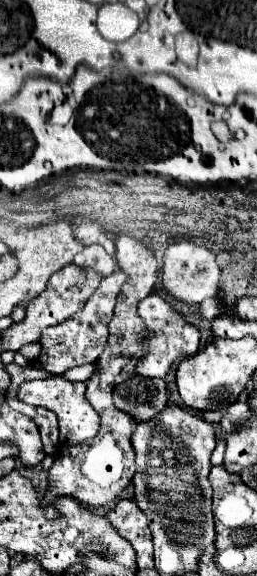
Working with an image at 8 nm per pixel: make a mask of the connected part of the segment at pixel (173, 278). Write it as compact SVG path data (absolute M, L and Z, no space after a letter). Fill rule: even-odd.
M173 243L167 247L165 257L163 257L163 289L191 305L191 303L201 303L207 297L215 297L219 293L219 275L221 269L215 263L215 255L207 247L199 247L195 243Z

